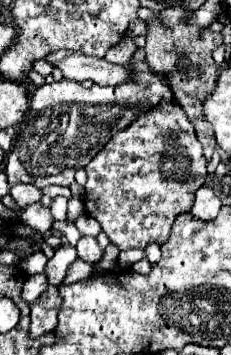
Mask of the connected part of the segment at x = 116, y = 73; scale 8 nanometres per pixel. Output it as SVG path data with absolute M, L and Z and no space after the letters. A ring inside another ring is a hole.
M57 50L49 52L45 60L53 66L59 68L63 78L83 82L83 80L93 80L95 84L107 86L107 84L121 84L133 76L129 68L123 68L119 64L109 64L103 58L91 58L85 54L77 54L71 50Z

